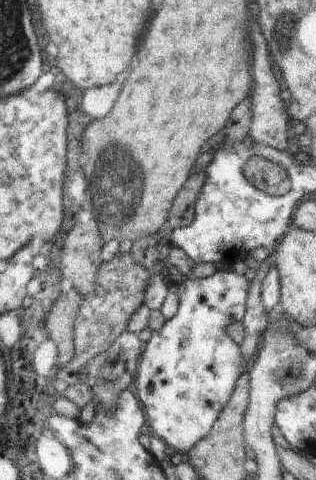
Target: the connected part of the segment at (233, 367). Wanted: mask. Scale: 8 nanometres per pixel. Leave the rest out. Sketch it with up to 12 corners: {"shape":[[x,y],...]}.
{"shape":[[249,277],[178,286],[133,391],[152,432],[186,455],[242,370],[227,332]]}

